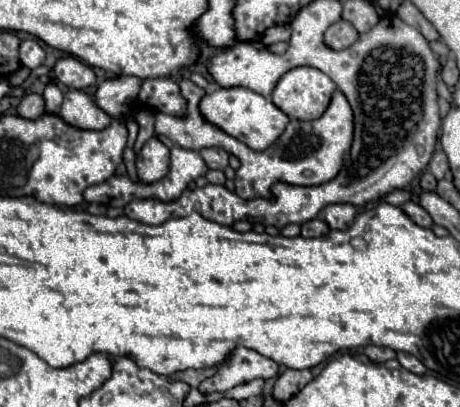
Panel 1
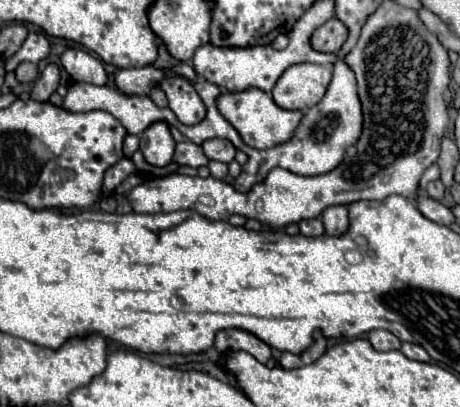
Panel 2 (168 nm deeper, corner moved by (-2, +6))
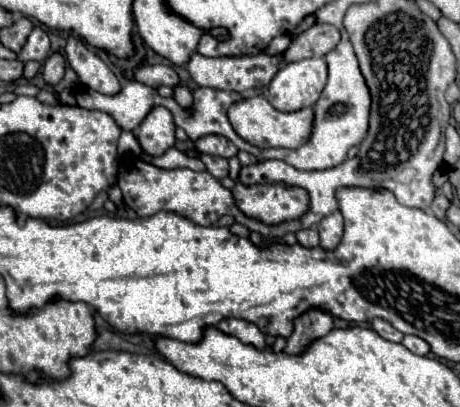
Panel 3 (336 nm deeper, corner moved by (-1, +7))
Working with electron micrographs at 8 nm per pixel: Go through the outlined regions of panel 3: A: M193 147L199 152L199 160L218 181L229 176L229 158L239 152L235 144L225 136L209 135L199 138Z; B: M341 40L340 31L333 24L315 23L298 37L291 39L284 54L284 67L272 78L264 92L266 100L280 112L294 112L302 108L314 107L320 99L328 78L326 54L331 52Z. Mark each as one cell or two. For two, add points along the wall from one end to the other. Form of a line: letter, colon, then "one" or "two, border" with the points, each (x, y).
A: two, border (200, 155), (207, 153), (219, 155), (227, 159)
B: two, border (324, 57), (314, 56), (285, 63)

